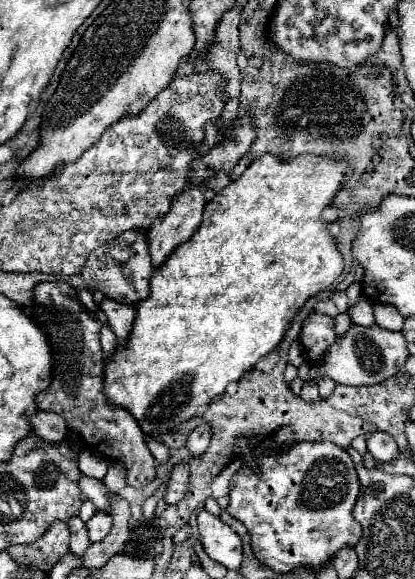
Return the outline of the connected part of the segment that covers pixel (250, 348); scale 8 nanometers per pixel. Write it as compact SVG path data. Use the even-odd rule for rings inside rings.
M265 153L259 159L255 159L243 171L243 175L239 179L235 179L227 187L223 187L213 197L213 201L207 203L207 207L203 211L203 221L201 221L197 233L187 243L179 245L171 253L167 263L163 263L161 269L155 269L153 279L151 279L151 295L137 307L137 317L135 317L135 327L131 331L129 347L117 347L111 361L105 365L105 391L107 391L109 401L131 411L133 417L137 419L137 423L141 425L143 433L153 435L153 433L171 431L179 423L189 421L195 415L201 415L211 405L213 399L217 399L225 393L229 383L239 381L243 377L243 373L251 371L261 357L265 357L269 351L273 351L277 347L277 343L281 341L291 319L305 305L305 301L309 297L325 291L343 273L343 265L345 265L343 255L339 253L335 237L329 231L329 223L323 221L321 213L323 213L323 209L327 209L335 203L337 193L343 189L343 183L353 173L355 173L355 169L347 163L347 157L343 157L343 155L319 155L317 157L317 155L305 153L305 155L297 155L289 161L281 161L275 155Z

